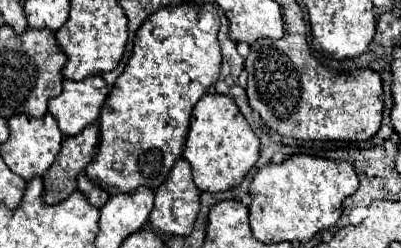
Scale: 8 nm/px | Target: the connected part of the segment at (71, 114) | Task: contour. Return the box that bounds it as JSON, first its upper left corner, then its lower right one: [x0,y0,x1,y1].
[49,74,109,136]

